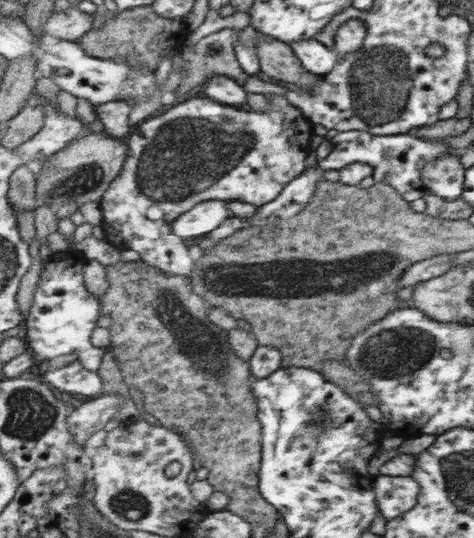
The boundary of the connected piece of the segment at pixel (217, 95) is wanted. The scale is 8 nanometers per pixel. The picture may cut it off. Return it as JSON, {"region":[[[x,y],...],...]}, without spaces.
{"region":[[[212,75],[204,86],[205,93],[212,100],[236,108],[248,107],[249,93],[231,76]]]}

